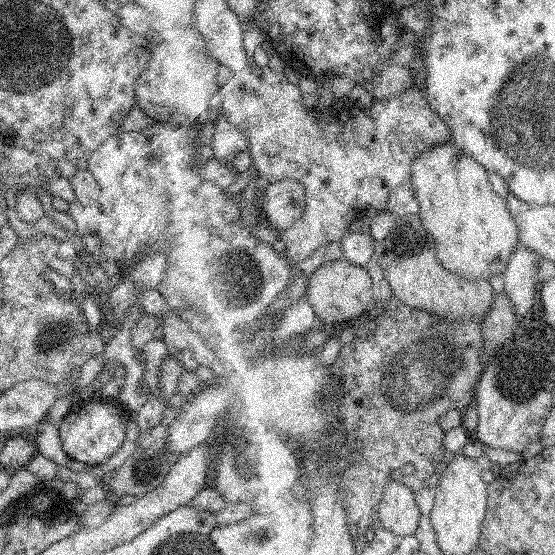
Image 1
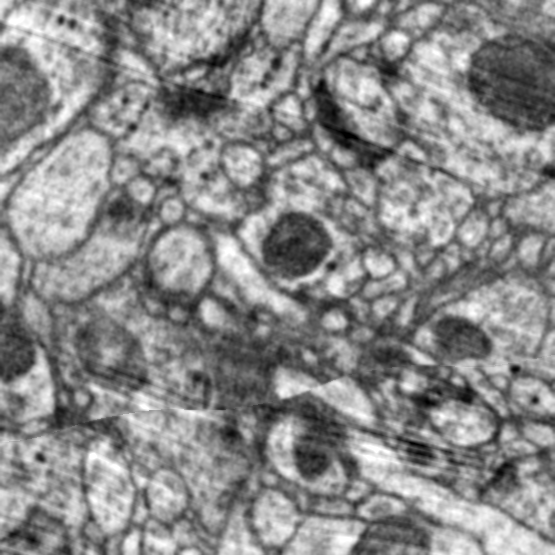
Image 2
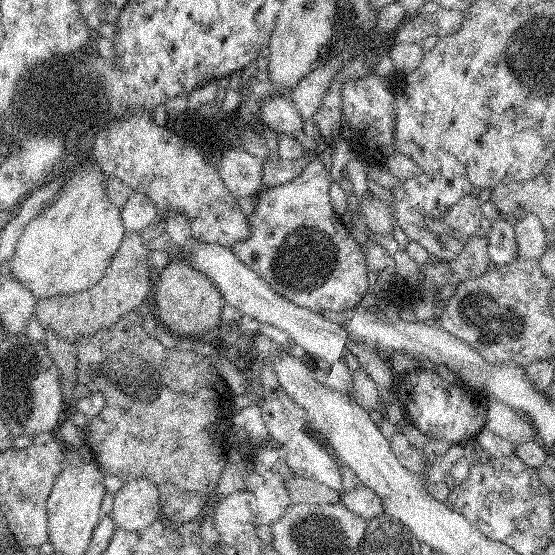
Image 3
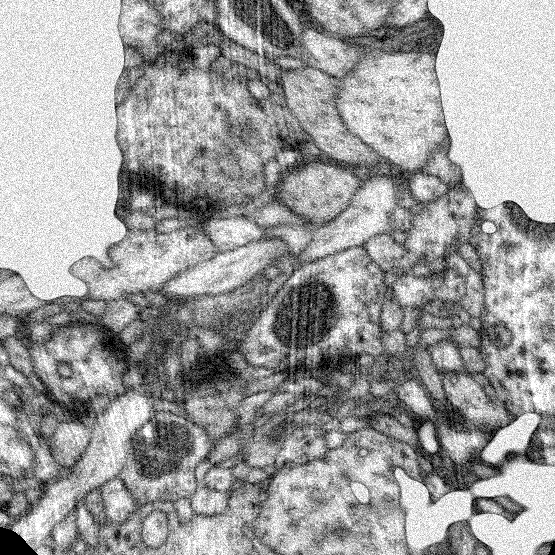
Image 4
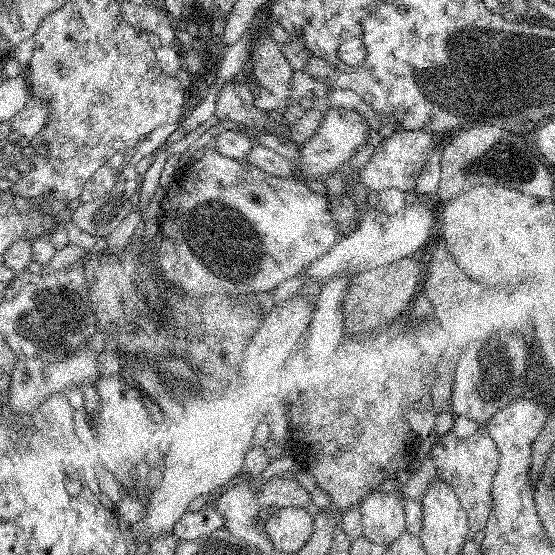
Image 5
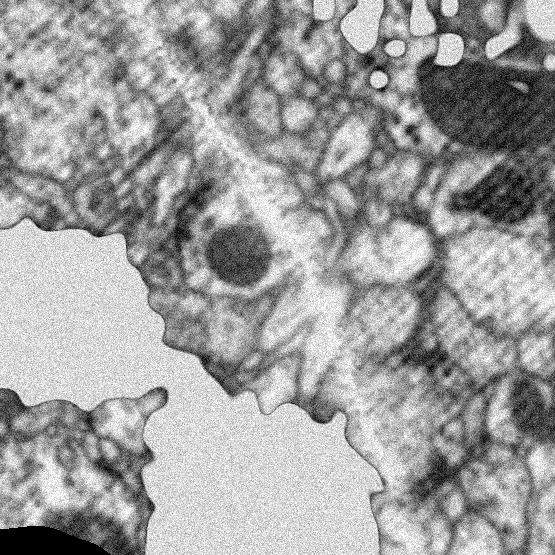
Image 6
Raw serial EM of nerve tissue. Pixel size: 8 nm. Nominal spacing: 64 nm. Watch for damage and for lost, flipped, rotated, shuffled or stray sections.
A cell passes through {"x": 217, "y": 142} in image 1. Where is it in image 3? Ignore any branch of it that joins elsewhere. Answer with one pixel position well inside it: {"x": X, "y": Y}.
{"x": 278, "y": 112}

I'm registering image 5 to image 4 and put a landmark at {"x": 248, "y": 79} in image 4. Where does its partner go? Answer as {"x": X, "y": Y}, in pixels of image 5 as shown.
{"x": 428, "y": 367}

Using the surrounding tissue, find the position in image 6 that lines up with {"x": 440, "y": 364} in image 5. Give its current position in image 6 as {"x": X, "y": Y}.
{"x": 473, "y": 394}

